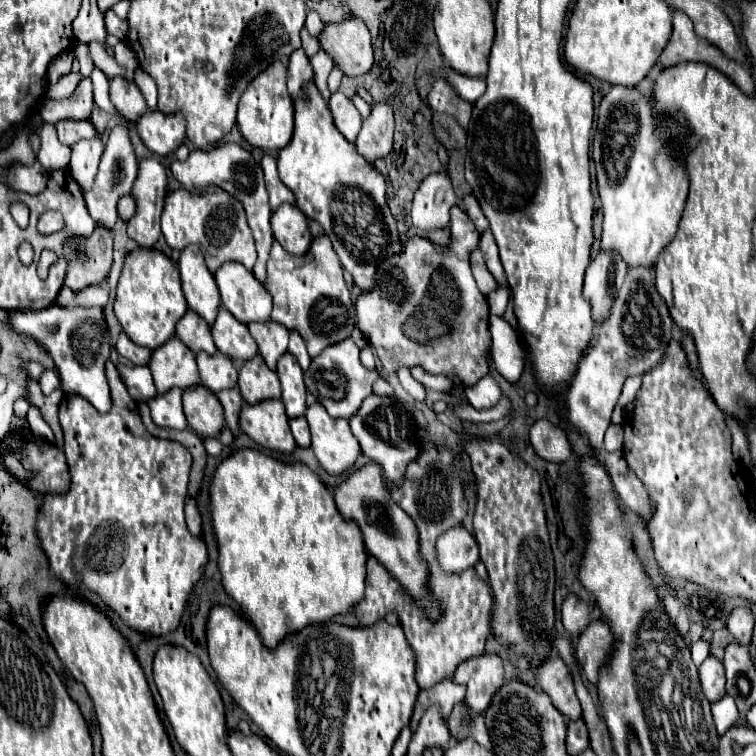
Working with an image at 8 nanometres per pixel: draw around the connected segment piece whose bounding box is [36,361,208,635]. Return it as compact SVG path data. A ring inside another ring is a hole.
M110 361L106 363L106 377L108 377L110 393L112 393L112 411L108 415L98 413L86 399L76 397L76 395L66 395L62 399L62 403L60 403L60 425L62 425L64 441L66 441L66 449L64 451L66 451L66 461L68 461L70 473L72 473L72 489L68 491L68 495L44 495L42 497L44 507L40 509L36 529L38 529L38 537L42 541L42 549L48 555L50 569L54 571L56 577L60 577L60 579L66 577L68 583L76 583L76 577L80 575L82 583L90 591L96 591L104 599L104 603L110 605L120 615L120 619L128 627L144 631L144 633L152 633L152 635L166 635L166 633L170 633L170 631L174 631L178 627L182 611L184 611L184 605L186 605L186 597L188 597L190 589L194 587L194 583L200 579L200 575L204 571L204 565L206 565L206 559L208 559L204 541L190 533L190 529L186 525L186 519L184 519L184 497L186 497L188 473L190 473L192 457L190 457L190 453L180 443L158 439L158 437L152 437L148 433L148 429L144 427L144 423L140 419L138 403L128 395L126 385L122 383L118 369Z

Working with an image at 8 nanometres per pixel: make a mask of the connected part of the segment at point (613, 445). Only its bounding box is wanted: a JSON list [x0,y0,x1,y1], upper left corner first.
[604,425,622,451]

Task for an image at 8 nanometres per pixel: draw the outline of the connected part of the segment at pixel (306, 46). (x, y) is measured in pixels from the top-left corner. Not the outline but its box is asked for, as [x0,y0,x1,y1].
[302,29,320,57]

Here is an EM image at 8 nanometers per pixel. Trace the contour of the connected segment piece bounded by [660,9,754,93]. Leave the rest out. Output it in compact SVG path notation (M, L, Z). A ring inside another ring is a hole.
M674 9L672 15L674 15L672 35L664 53L660 55L660 63L664 67L674 67L686 61L708 63L710 67L716 67L720 73L738 83L740 89L744 89L746 93L754 91L754 81L748 67L740 65L734 59L728 59L716 45L698 39L698 35L694 33L694 25L684 11Z

